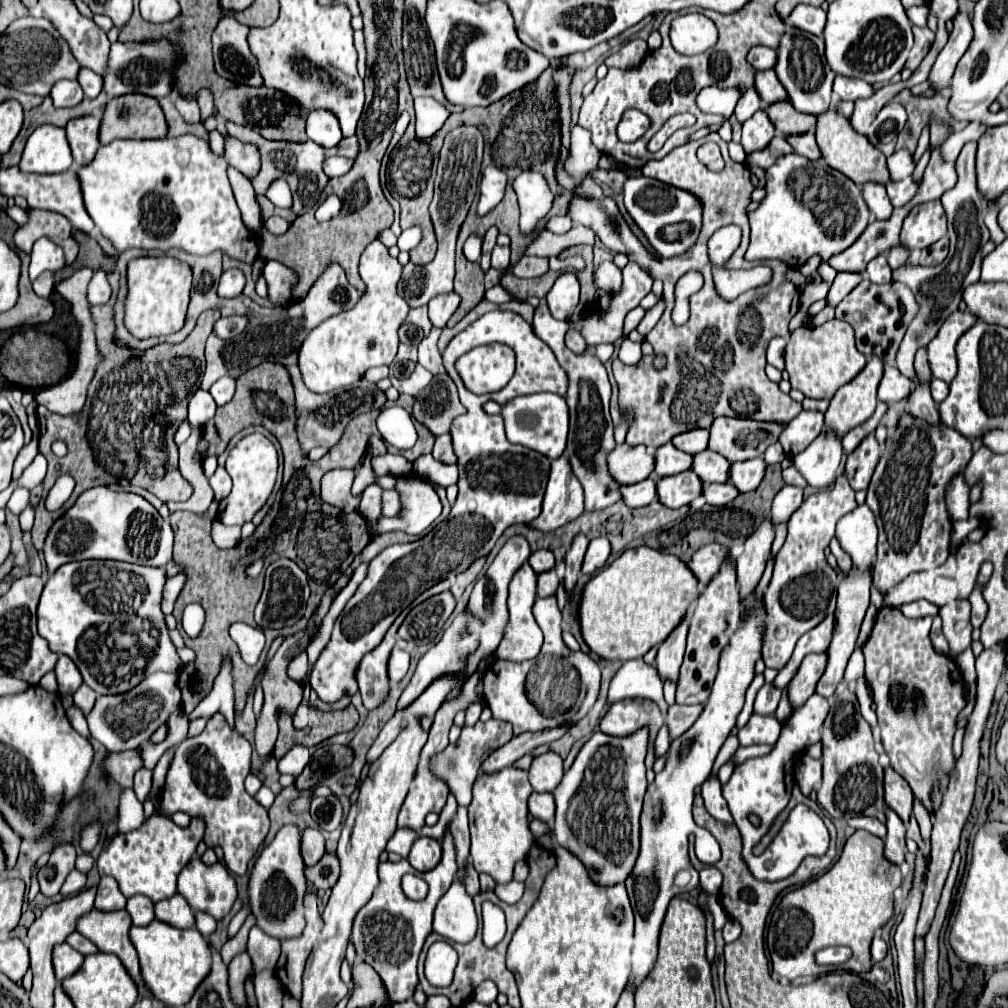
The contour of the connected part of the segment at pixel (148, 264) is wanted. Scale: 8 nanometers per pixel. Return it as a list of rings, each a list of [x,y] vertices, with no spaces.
[[[136,258],[128,264],[128,300],[126,326],[136,338],[164,336],[184,326],[188,296],[192,288],[192,270],[176,258]]]

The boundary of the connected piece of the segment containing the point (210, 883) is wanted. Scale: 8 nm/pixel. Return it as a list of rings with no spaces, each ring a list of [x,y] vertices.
[[[192,858],[178,876],[178,892],[188,900],[192,910],[206,912],[222,920],[238,898],[234,876],[220,862],[204,864]]]

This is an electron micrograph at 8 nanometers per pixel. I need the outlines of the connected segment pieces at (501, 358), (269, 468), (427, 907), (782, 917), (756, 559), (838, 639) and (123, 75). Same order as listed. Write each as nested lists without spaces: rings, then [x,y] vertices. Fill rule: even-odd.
[[[504,344],[478,346],[460,358],[456,368],[466,388],[474,394],[496,392],[504,388],[514,374],[514,352]]]
[[[250,434],[242,438],[236,448],[230,452],[226,460],[226,470],[234,482],[232,492],[220,502],[218,518],[224,526],[242,526],[246,522],[252,522],[256,512],[268,502],[276,476],[278,476],[278,452],[274,444],[264,436],[264,434]]]
[[[450,832],[444,836],[442,844],[448,844],[448,848],[444,848],[440,864],[430,872],[418,872],[407,859],[402,859],[400,862],[390,862],[390,860],[382,862],[380,864],[380,886],[374,892],[372,900],[358,912],[358,916],[354,920],[352,942],[354,942],[356,954],[382,976],[392,1002],[402,1002],[402,1000],[414,998],[414,990],[418,988],[416,962],[418,962],[426,936],[432,932],[432,910],[436,908],[436,902],[444,896],[444,890],[448,890],[448,886],[454,882],[454,876],[458,870]],[[407,873],[416,874],[428,882],[430,892],[428,892],[426,900],[416,902],[416,900],[408,900],[404,896],[404,892],[400,888],[400,878]]]
[[[856,830],[848,838],[838,862],[824,876],[782,898],[774,928],[774,944],[770,946],[774,972],[788,980],[828,974],[834,968],[820,966],[814,958],[818,950],[828,946],[850,946],[854,956],[842,964],[842,968],[854,974],[868,972],[872,968],[870,944],[874,932],[894,914],[894,876],[900,876],[900,868],[884,858],[884,842],[866,830]]]
[[[766,520],[746,540],[744,552],[736,558],[736,576],[738,576],[738,588],[740,588],[742,600],[748,598],[760,582],[766,562],[770,558],[772,540],[774,540],[774,528],[772,528],[772,522]]]
[[[852,570],[848,578],[844,578],[838,586],[838,608],[836,608],[836,626],[834,626],[834,638],[828,648],[828,666],[816,686],[816,692],[824,698],[832,698],[836,692],[836,686],[844,678],[844,670],[848,666],[848,660],[852,652],[856,650],[858,634],[860,634],[860,624],[864,620],[866,608],[870,604],[870,586],[872,586],[872,576],[868,570]]]
[[[158,38],[156,42],[114,42],[110,50],[108,74],[104,76],[104,92],[108,92],[108,96],[122,96],[130,92],[140,92],[152,98],[168,96],[180,62],[184,62],[184,52],[168,38]]]

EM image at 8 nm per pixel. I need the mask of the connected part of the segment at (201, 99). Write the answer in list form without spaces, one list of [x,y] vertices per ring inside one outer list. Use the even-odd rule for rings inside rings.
[[[202,88],[200,94],[196,94],[196,100],[198,100],[198,106],[200,106],[200,112],[202,112],[202,120],[208,118],[212,114],[212,108],[214,108],[214,96],[208,88]]]

